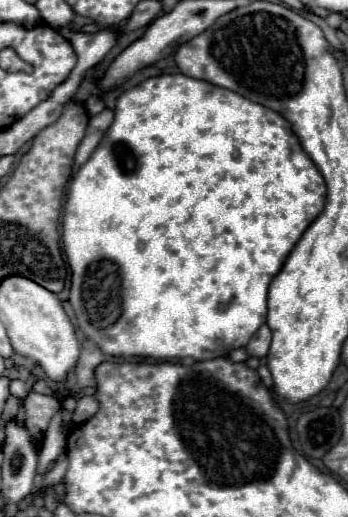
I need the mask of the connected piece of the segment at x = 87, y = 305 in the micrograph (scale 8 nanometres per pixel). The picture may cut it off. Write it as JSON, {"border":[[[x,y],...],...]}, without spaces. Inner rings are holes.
{"border":[[[182,73],[146,79],[144,83],[124,91],[118,97],[114,123],[106,131],[92,157],[76,171],[74,179],[68,185],[61,243],[72,267],[70,305],[74,307],[74,313],[78,317],[76,323],[80,331],[86,333],[86,337],[110,357],[194,357],[196,361],[204,361],[224,357],[230,349],[246,347],[252,335],[266,321],[266,293],[270,281],[278,275],[288,253],[294,249],[306,227],[320,215],[320,211],[324,209],[324,201],[326,183],[312,159],[302,151],[300,141],[296,139],[290,129],[290,123],[282,115],[234,91],[226,91],[208,81],[192,79]]]}

